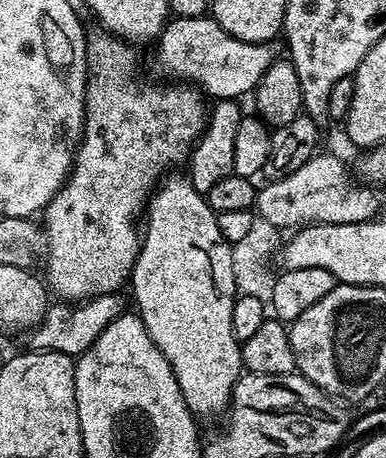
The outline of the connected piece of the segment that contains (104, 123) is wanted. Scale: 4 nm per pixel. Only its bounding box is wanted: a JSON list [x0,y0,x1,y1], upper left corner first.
[42,33,206,304]

